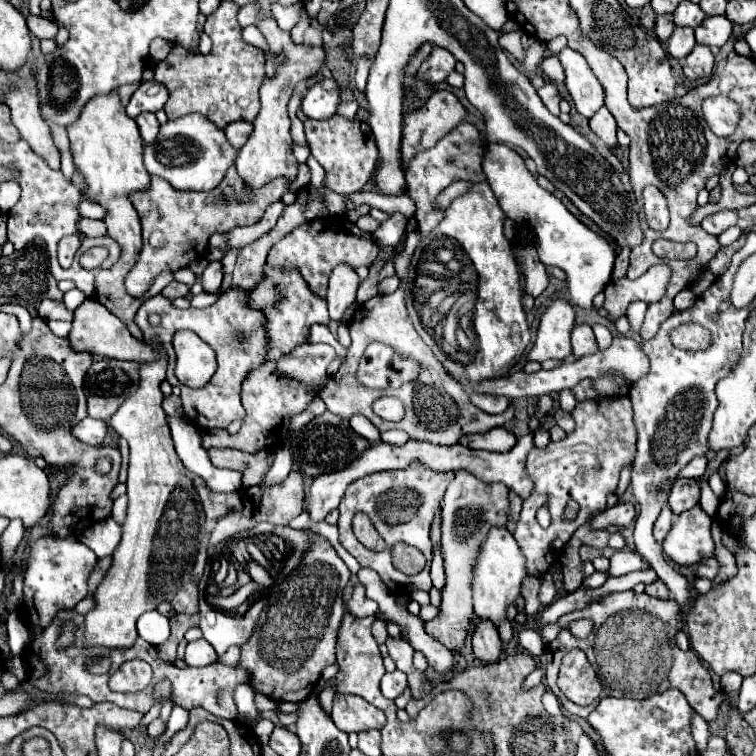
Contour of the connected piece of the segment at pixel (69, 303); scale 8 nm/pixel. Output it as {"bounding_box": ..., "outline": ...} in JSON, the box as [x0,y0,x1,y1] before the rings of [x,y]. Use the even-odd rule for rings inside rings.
{"bounding_box":[64,288,86,312],"outline":[[[74,288],[74,290],[70,290],[70,292],[64,294],[64,304],[66,304],[66,308],[68,308],[70,312],[74,312],[84,300],[86,300],[86,294],[80,292],[78,288]]]}

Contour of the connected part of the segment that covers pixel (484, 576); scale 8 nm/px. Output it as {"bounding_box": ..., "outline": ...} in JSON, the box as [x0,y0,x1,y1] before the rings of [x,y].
{"bounding_box":[472,526,526,624],"outline":[[[492,526],[486,534],[486,540],[482,542],[476,562],[474,562],[474,572],[472,572],[472,592],[474,592],[474,612],[478,618],[488,618],[494,624],[506,618],[506,608],[514,604],[516,596],[520,594],[520,584],[522,578],[526,576],[524,568],[524,556],[514,540],[514,536],[502,528],[502,526]]]}

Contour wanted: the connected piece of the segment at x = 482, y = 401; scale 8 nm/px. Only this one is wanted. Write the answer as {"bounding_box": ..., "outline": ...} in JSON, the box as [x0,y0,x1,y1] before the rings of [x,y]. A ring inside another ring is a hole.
{"bounding_box":[470,394,510,414],"outline":[[[470,394],[470,400],[474,406],[478,406],[488,414],[502,414],[510,404],[506,396],[492,396],[492,394]]]}

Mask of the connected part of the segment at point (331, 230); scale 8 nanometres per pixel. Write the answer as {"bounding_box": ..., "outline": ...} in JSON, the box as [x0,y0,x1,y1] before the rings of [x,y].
{"bounding_box":[268,216,378,296],"outline":[[[328,216],[320,220],[306,222],[298,228],[294,228],[290,234],[286,234],[280,242],[276,242],[268,254],[268,262],[272,266],[284,266],[284,268],[298,268],[304,280],[308,282],[310,290],[318,296],[326,296],[328,288],[328,276],[332,268],[340,262],[350,264],[352,268],[358,268],[362,264],[372,264],[378,256],[378,244],[372,240],[372,234],[362,232],[354,222],[350,222],[346,216]]]}

